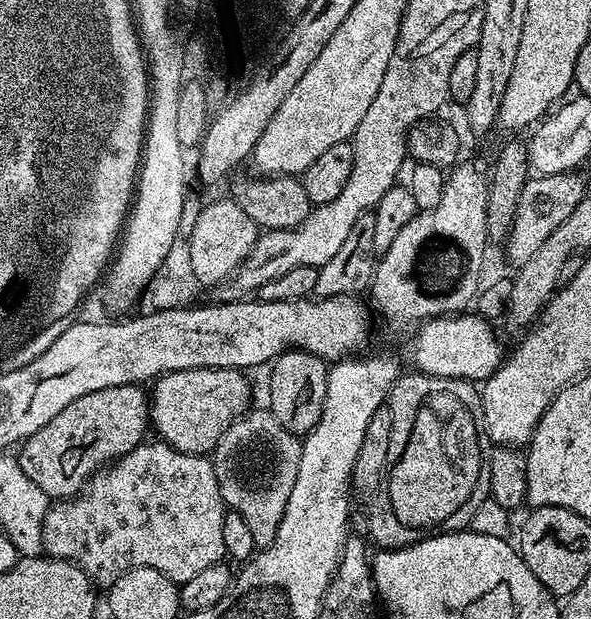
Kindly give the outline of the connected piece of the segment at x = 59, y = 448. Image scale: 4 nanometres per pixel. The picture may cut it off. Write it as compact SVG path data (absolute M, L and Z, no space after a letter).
M140 384L103 387L103 391L91 391L75 399L75 403L67 403L51 423L39 427L20 446L23 475L50 499L76 496L97 469L130 453L146 440L145 428L148 430L151 425L151 397L141 389L144 388Z

